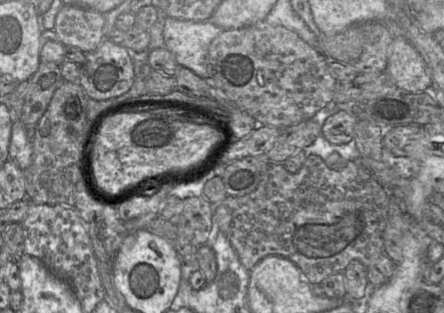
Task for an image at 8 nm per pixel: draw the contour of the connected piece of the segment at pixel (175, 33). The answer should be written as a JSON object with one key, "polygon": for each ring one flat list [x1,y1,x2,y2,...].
{"polygon":[[167,17,163,29,165,48,175,56,179,67,188,68,198,77,207,79,209,77,207,67,208,48,222,31,210,20,193,22]]}

